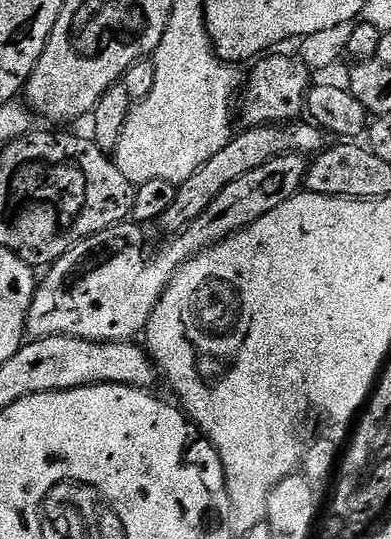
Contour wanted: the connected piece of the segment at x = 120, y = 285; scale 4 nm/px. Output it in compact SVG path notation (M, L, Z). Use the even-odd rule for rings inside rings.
M281 154L279 158L268 160L268 164L260 164L260 168L252 168L252 172L244 172L240 180L232 180L208 204L208 208L196 220L189 222L183 230L177 231L155 254L142 254L143 227L133 220L119 222L112 228L104 228L104 232L96 232L84 240L80 240L68 252L64 252L41 275L37 283L34 299L28 308L26 317L27 331L34 338L47 338L63 334L74 338L83 338L93 342L128 342L137 339L145 331L148 320L156 308L162 293L173 280L174 273L189 258L203 254L210 246L230 238L246 226L251 226L260 216L268 216L272 208L284 204L284 200L294 198L303 189L308 162L301 154Z

